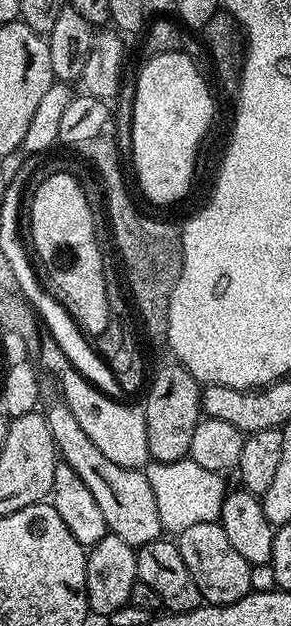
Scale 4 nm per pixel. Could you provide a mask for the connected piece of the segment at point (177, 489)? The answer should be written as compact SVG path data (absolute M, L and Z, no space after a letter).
M188 458L162 464L160 468L156 463L150 462L143 471L147 482L154 485L159 480L157 471L161 471L161 484L159 480L159 486L155 487L155 506L159 506L161 526L166 533L180 534L187 530L187 526L195 526L198 522L220 521L227 491L226 477L222 473L203 470L203 466Z

